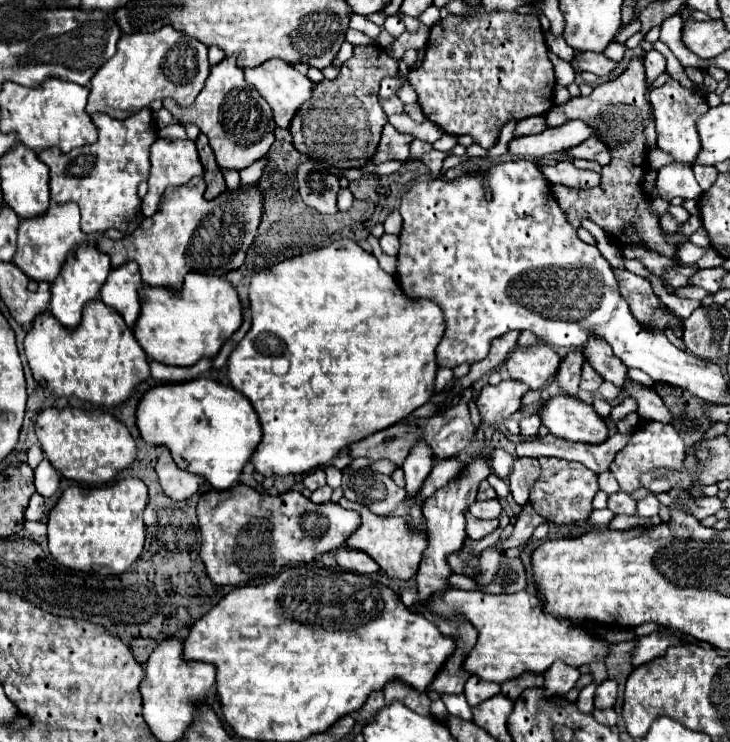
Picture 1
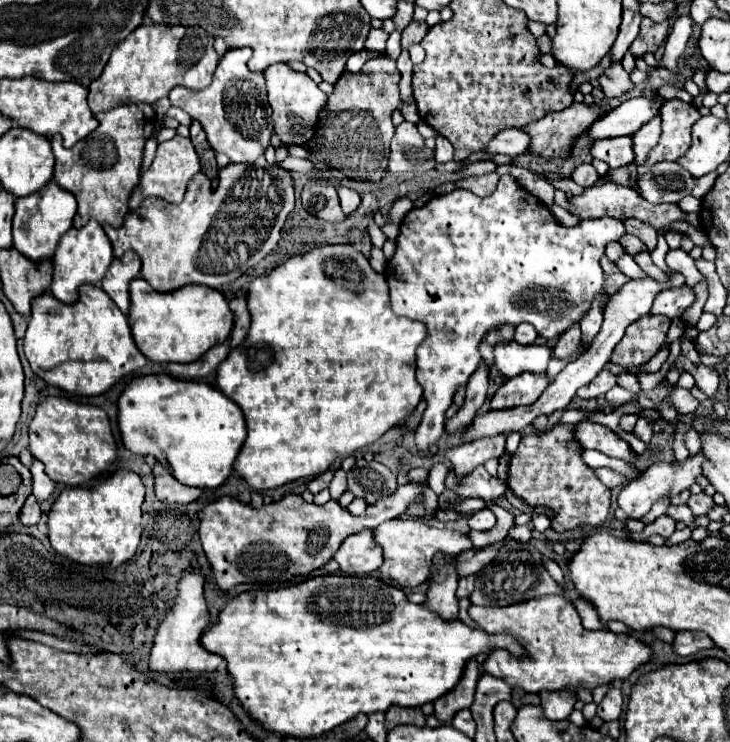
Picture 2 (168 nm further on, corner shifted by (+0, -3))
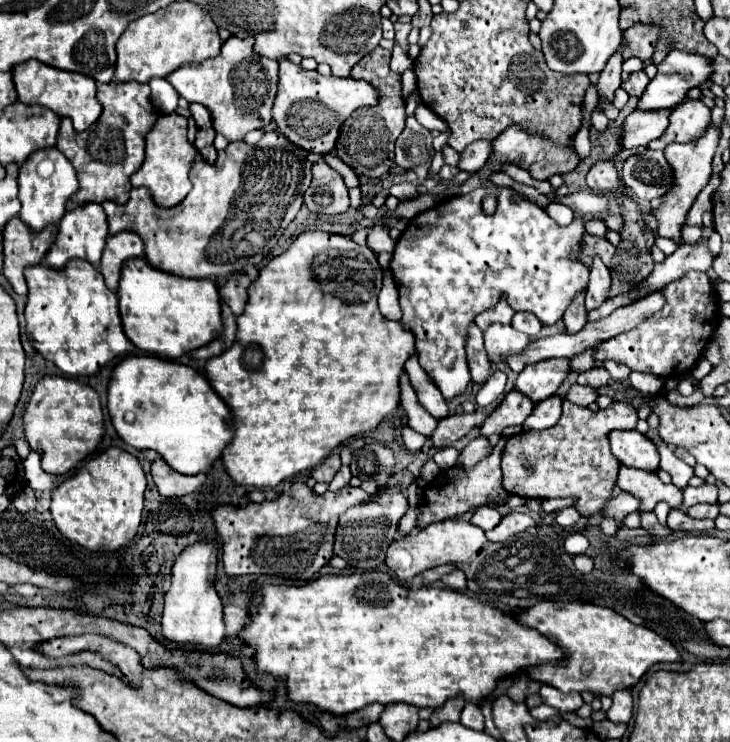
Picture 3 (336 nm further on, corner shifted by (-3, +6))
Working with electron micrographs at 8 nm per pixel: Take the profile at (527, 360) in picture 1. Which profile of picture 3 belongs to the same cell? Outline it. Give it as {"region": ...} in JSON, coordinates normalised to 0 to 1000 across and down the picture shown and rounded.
{"region":[[[674,437],[668,445],[663,445],[663,469],[674,488],[685,488],[685,480],[690,477],[712,477],[723,464],[726,456],[701,439]]]}

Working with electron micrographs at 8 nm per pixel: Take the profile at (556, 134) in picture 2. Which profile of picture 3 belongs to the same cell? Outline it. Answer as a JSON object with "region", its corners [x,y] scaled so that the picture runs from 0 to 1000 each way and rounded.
{"region":[[[704,167],[704,170],[699,170],[693,178],[688,178],[674,194],[677,194],[677,197],[674,197],[674,208],[671,208],[668,218],[660,224],[660,229],[655,229],[649,237],[644,237],[644,240],[627,253],[627,259],[605,259],[605,261],[600,264],[603,270],[611,270],[611,267],[616,267],[616,264],[641,261],[641,259],[647,259],[649,253],[663,253],[663,256],[666,256],[666,261],[663,261],[663,283],[666,283],[666,286],[677,286],[677,280],[679,280],[679,264],[682,264],[682,251],[679,251],[677,245],[671,245],[668,240],[671,240],[674,235],[685,232],[688,224],[693,224],[693,221],[707,221],[707,224],[723,229],[732,243],[751,243],[751,240],[759,237],[759,235],[775,235],[775,232],[782,232],[795,218],[784,193],[778,197],[762,197],[762,194],[745,189],[742,183],[721,181],[721,175],[712,173],[710,167]]]}

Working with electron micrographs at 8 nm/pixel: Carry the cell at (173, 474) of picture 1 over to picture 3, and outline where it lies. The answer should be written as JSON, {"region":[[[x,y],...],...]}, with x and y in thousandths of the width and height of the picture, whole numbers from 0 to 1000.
{"region":[[[214,617],[208,623],[208,644],[216,658],[216,663],[225,671],[247,671],[252,666],[266,663],[274,658],[282,647],[282,639],[266,639],[266,642],[252,642],[241,633],[236,633],[222,617]]]}

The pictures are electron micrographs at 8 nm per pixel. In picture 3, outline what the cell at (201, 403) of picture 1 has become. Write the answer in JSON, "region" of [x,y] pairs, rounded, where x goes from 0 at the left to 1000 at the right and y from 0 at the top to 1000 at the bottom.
{"region":[[[173,480],[156,493],[148,520],[148,558],[162,588],[173,598],[189,606],[214,606],[230,623],[230,628],[236,628],[247,639],[282,636],[318,590],[315,553],[307,539],[288,523],[285,512],[255,491],[211,480]]]}

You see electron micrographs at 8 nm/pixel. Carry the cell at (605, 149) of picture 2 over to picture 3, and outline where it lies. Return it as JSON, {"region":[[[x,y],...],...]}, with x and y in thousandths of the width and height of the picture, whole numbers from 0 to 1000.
{"region":[[[868,148],[855,164],[852,197],[871,199],[904,186],[915,173],[915,154],[921,148]]]}

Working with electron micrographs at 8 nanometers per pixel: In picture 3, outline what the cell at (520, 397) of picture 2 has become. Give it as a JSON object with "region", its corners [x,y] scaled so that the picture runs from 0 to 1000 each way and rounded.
{"region":[[[753,482],[737,491],[721,493],[707,512],[707,523],[721,531],[729,542],[742,542],[753,531],[762,531],[764,520],[781,501],[781,485],[775,482]]]}

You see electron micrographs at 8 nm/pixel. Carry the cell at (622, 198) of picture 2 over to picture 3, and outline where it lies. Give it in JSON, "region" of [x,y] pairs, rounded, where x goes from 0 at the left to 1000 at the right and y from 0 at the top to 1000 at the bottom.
{"region":[[[792,256],[781,264],[764,264],[764,261],[756,261],[751,264],[762,272],[770,272],[775,278],[781,278],[784,283],[789,286],[797,286],[797,288],[819,288],[819,286],[833,286],[833,261],[814,261],[808,256]]]}

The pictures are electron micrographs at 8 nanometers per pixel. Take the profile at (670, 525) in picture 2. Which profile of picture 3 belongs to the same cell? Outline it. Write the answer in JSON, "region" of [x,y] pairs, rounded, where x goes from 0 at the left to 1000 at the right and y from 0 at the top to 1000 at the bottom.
{"region":[[[918,687],[918,693],[915,693],[915,712],[918,714],[937,714],[937,717],[975,714],[978,712],[978,701],[951,701],[934,687]]]}

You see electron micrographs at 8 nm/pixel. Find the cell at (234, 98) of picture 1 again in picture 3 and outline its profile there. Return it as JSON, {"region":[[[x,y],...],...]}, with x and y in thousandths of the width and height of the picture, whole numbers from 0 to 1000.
{"region":[[[315,49],[293,81],[279,81],[268,89],[247,89],[247,94],[238,94],[227,105],[249,132],[279,140],[296,159],[296,178],[315,191],[332,189],[342,175],[353,175],[373,162],[370,148],[381,116],[381,81],[356,78],[345,62],[345,49]]]}

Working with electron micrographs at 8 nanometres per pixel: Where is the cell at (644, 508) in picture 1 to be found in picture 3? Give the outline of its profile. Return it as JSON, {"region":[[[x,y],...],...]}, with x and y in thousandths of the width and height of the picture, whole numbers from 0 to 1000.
{"region":[[[849,628],[847,636],[847,655],[877,671],[877,687],[893,687],[901,677],[912,677],[918,685],[932,685],[934,682],[934,660],[926,658],[923,652],[910,652],[899,639],[882,636],[882,633],[868,633]]]}

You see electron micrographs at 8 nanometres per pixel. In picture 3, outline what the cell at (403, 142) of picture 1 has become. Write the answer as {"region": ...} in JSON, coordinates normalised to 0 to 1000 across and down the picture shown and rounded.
{"region":[[[559,159],[553,178],[542,189],[542,221],[553,229],[570,232],[575,243],[584,243],[592,210],[592,181],[573,167],[570,159]]]}

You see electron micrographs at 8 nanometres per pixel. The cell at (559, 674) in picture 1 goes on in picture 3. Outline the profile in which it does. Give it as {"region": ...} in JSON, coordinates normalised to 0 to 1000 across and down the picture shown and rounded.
{"region":[[[742,922],[740,941],[742,941],[745,949],[762,954],[767,962],[773,962],[773,960],[789,960],[797,951],[797,938],[792,933],[789,935],[784,935],[784,933],[773,935],[773,933],[751,925],[751,922]]]}

